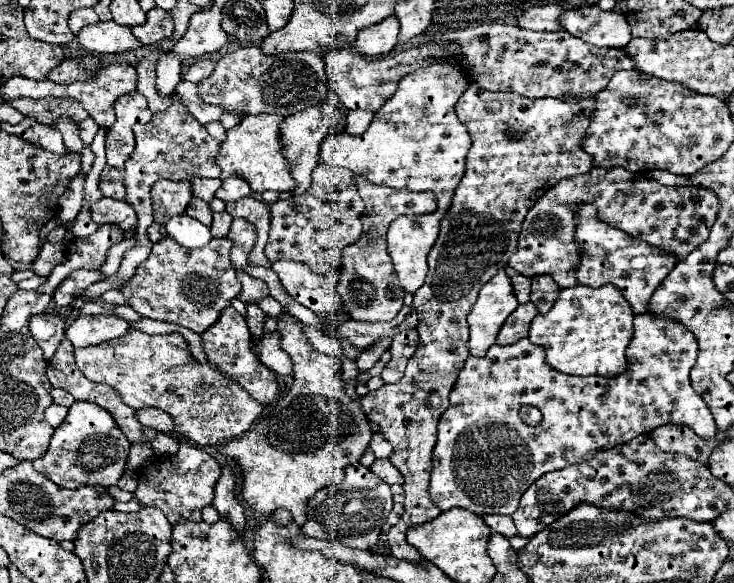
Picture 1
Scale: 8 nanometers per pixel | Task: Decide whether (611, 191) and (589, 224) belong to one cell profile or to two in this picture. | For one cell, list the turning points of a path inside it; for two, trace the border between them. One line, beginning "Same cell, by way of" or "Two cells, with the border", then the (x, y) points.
Two cells, with the border (575, 238), (577, 226), (577, 209), (580, 209), (581, 205), (594, 205), (597, 210), (598, 220), (605, 222), (608, 226), (611, 227)

